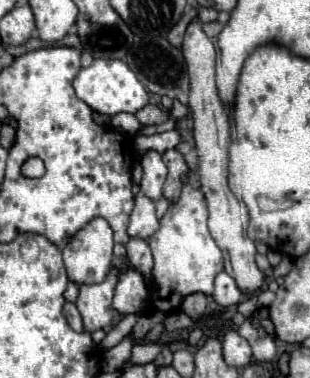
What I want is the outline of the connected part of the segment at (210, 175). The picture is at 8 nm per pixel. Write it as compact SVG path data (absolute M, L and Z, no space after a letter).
M194 20L184 36L184 46L182 54L188 64L188 74L190 74L190 104L188 108L192 110L194 116L194 140L196 140L196 154L198 154L198 180L202 186L202 194L210 212L208 218L208 228L216 244L220 246L224 254L224 270L236 280L240 286L242 294L256 292L264 284L264 274L256 266L256 246L250 238L244 234L244 226L248 220L246 206L236 200L236 196L228 188L228 144L230 144L230 124L228 124L228 114L226 108L218 96L216 80L214 80L214 62L216 62L216 50L212 40L202 32L202 22Z

